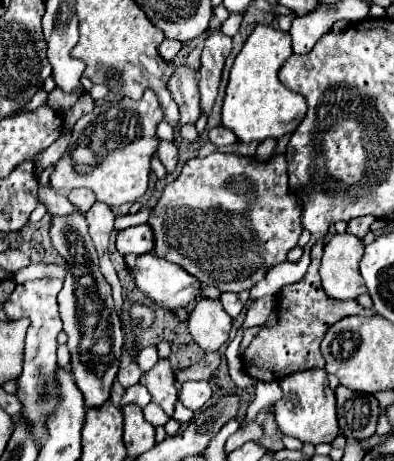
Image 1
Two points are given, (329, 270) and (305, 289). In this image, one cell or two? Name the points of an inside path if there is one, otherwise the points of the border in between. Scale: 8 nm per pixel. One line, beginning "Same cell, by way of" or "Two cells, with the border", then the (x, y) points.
Two cells, with the border (327, 237), (319, 267), (321, 287), (333, 299), (357, 299)

